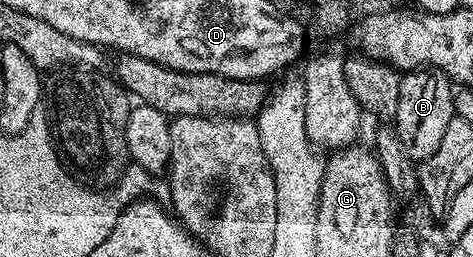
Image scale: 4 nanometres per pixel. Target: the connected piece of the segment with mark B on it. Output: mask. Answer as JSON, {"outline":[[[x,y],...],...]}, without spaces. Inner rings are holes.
{"outline":[[[415,69],[399,78],[400,97],[392,127],[400,141],[402,152],[411,161],[421,161],[432,157],[432,153],[440,149],[444,129],[448,129],[448,121],[452,121],[456,114],[454,95],[450,92],[450,87],[452,88],[451,80],[437,69]]]}

